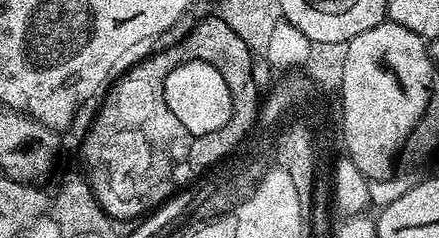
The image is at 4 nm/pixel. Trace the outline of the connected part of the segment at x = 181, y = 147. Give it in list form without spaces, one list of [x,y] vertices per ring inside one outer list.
[[[201,18],[179,43],[155,50],[127,71],[123,71],[105,92],[107,95],[90,127],[90,132],[86,135],[86,140],[82,143],[82,163],[86,166],[85,182],[88,184],[93,202],[101,210],[103,207],[114,219],[137,220],[161,207],[175,194],[174,166],[187,162],[192,136],[188,129],[184,129],[184,125],[180,125],[176,113],[168,110],[164,101],[164,81],[168,73],[172,73],[172,69],[193,59],[205,59],[208,65],[212,65],[212,69],[220,69],[220,77],[224,77],[232,97],[238,95],[238,99],[242,99],[242,115],[246,115],[246,119],[250,119],[250,115],[260,115],[260,98],[254,93],[254,83],[259,76],[255,75],[250,79],[251,75],[256,73],[253,69],[255,52],[251,51],[243,38],[222,18],[210,18]]]

